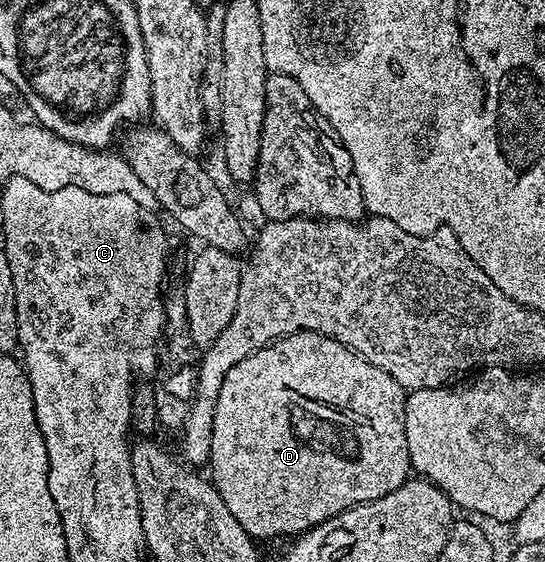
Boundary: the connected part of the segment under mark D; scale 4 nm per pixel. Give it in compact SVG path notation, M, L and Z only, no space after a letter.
M299 331L287 335L284 339L277 339L275 343L258 349L253 355L247 355L238 365L226 373L222 381L222 389L218 389L218 401L214 409L212 422L212 458L210 468L210 482L216 492L222 497L226 509L234 513L234 521L246 529L253 540L276 539L279 535L299 536L312 527L341 515L343 511L357 507L359 503L374 501L378 497L386 497L394 489L402 486L410 478L410 464L408 450L406 449L406 417L404 416L404 401L406 392L390 373L378 369L370 361L366 361L357 351L350 350L344 343L319 335L313 331Z

